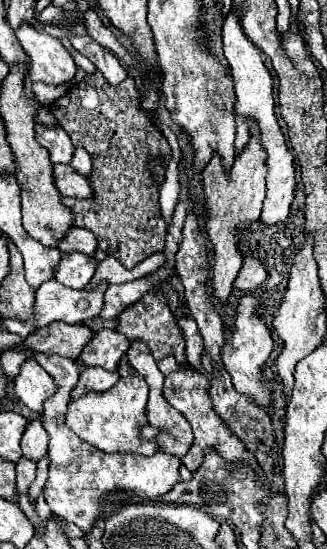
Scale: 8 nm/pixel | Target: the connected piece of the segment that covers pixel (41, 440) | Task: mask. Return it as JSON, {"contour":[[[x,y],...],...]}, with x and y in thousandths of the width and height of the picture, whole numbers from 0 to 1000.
{"contour":[[[119,763],[95,767],[70,789],[70,800],[64,800],[70,832],[95,836],[95,840],[119,840],[125,832],[144,829],[144,803],[150,803],[150,792],[131,781],[125,767]]]}

